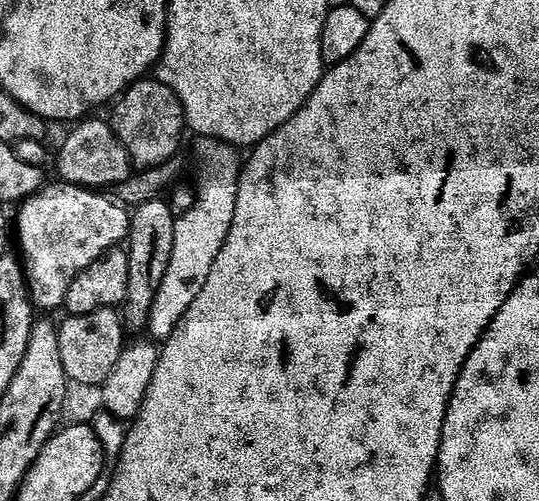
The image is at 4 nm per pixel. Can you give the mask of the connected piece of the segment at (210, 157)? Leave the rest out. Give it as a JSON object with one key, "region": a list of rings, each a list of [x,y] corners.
{"region":[[[206,140],[201,144],[202,158],[206,163],[202,166],[202,179],[196,182],[198,205],[176,221],[172,260],[168,272],[164,272],[164,284],[160,284],[160,292],[156,292],[156,300],[150,313],[148,334],[158,344],[164,344],[172,337],[178,325],[186,319],[188,308],[194,303],[196,296],[200,296],[200,288],[204,288],[212,272],[212,264],[216,264],[216,256],[220,256],[228,240],[232,216],[236,212],[240,177],[240,162],[238,166],[238,158],[234,155],[237,153],[229,145],[213,140]]]}

